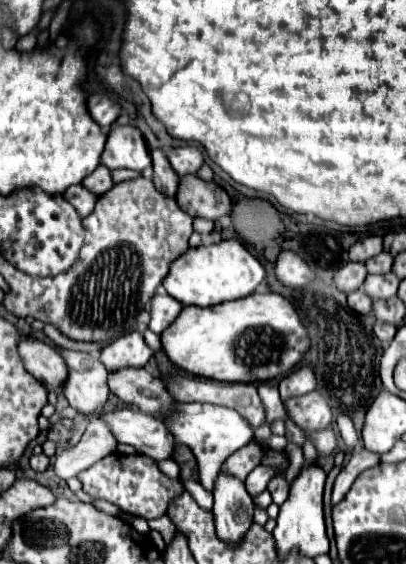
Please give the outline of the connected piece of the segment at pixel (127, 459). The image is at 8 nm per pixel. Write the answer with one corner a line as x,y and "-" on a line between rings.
112,453
104,457
102,461
94,463
92,467
84,469
78,479
82,481
82,487
88,495
106,499
120,509
140,515
144,519
158,519
162,517
170,503
184,493
184,485
180,479
170,479
166,477
160,469
158,463
150,457
142,457
140,453
136,455
122,455
122,453

